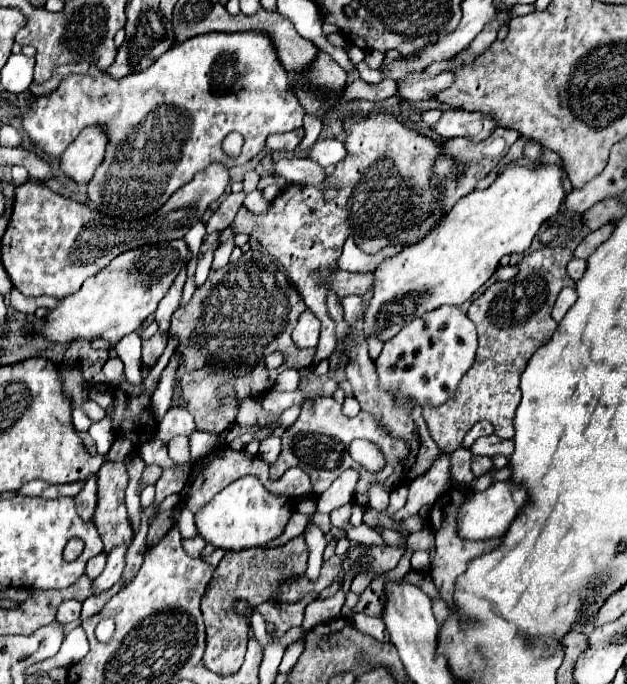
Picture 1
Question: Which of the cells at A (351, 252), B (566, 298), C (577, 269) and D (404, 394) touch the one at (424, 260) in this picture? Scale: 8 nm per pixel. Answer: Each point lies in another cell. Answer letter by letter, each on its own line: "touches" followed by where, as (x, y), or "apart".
A: touches (377, 265)
B: apart
C: apart
D: touches (421, 315)

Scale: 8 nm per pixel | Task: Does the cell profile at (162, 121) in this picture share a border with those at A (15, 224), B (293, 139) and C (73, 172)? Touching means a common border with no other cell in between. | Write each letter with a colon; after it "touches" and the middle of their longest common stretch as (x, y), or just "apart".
A: touches (161, 205)
B: touches (280, 132)
C: touches (105, 149)

